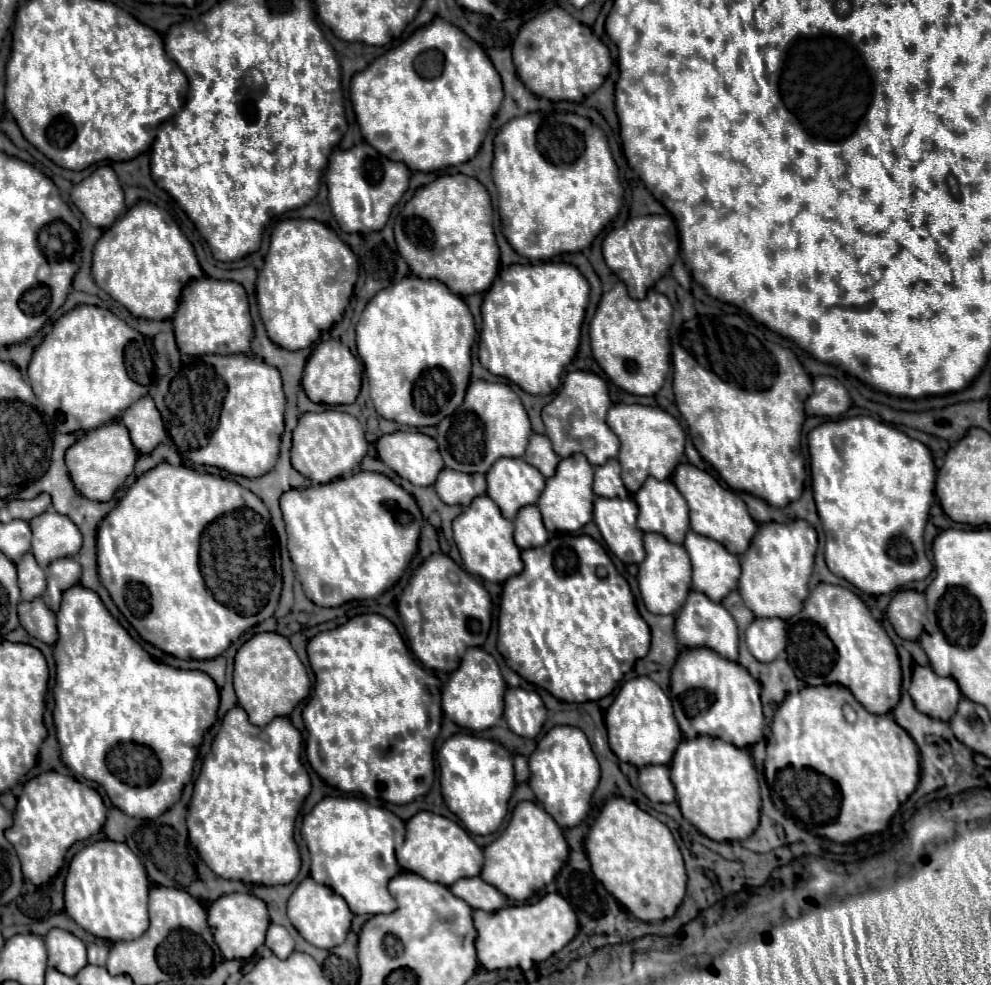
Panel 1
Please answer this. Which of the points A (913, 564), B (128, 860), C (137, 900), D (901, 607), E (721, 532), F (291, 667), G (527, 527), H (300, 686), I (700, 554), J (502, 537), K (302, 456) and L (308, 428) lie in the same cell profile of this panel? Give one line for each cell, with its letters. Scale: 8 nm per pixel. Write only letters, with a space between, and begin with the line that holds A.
A
B C
D
E
F H
G
I
J
K L

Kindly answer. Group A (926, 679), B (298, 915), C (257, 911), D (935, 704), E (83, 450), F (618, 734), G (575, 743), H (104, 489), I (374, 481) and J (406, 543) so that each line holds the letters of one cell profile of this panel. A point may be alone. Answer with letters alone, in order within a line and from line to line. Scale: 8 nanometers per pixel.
A D
B
C
E H
F
G
I J

